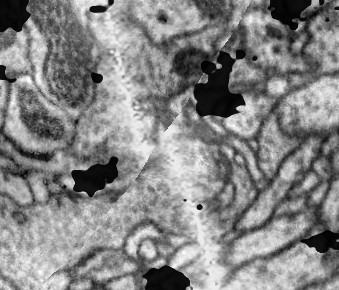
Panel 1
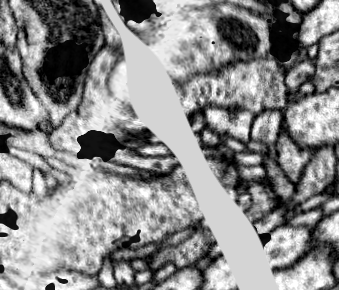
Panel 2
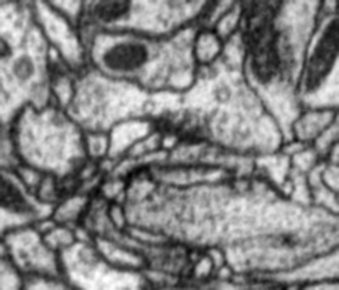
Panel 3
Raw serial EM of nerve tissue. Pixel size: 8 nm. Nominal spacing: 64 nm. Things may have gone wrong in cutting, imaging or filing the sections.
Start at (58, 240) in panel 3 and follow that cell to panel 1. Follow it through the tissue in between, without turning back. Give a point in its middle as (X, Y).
(291, 205)

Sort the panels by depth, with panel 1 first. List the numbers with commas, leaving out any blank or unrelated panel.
1, 2, 3

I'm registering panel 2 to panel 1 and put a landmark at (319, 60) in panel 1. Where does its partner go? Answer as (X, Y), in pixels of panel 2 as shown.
(331, 73)

